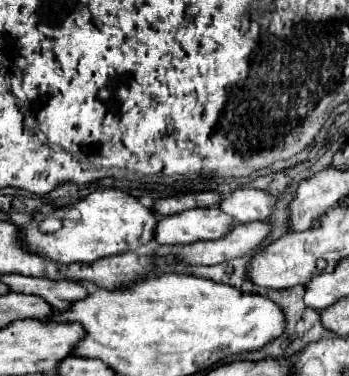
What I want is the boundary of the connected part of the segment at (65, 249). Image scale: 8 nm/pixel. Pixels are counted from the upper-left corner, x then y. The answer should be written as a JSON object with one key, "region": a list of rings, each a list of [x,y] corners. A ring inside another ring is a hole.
{"region":[[[117,188],[95,190],[87,198],[73,204],[73,208],[77,208],[81,212],[79,220],[65,218],[67,208],[59,208],[53,212],[53,216],[57,216],[63,222],[61,230],[57,230],[53,234],[45,234],[39,230],[41,214],[35,214],[35,218],[29,226],[21,226],[23,228],[23,242],[29,246],[29,250],[39,254],[39,256],[51,258],[59,264],[71,264],[71,262],[91,264],[91,262],[97,262],[101,258],[115,256],[115,254],[129,252],[129,250],[137,250],[139,246],[147,244],[149,240],[153,240],[155,224],[159,222],[153,208],[143,206],[139,202],[139,198],[135,198],[123,190],[117,190]]]}

